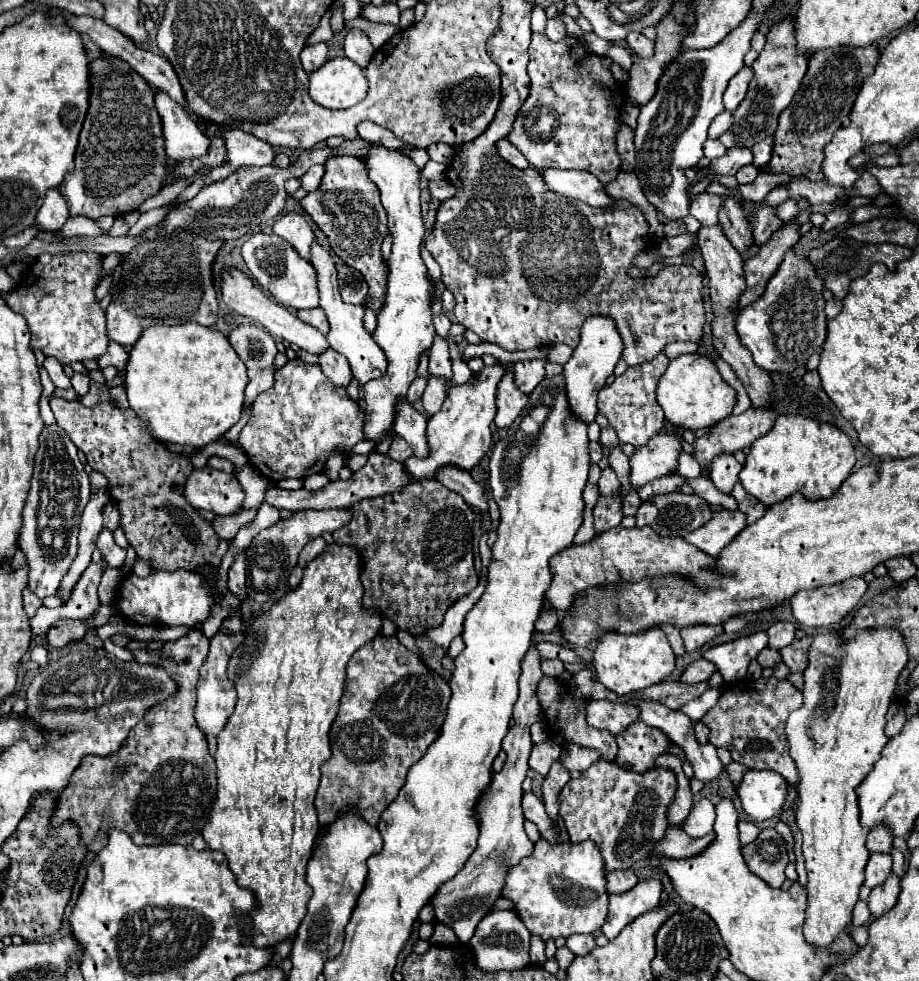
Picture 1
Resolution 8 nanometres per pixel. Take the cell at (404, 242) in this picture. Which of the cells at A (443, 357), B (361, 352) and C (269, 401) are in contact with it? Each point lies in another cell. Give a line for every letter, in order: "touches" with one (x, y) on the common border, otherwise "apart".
A: touches (432, 342)
B: touches (385, 356)
C: touches (363, 422)

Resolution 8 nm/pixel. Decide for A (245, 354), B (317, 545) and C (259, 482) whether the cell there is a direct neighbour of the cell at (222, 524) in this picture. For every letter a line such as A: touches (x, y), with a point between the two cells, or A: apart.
A: apart
B: apart
C: touches (247, 509)

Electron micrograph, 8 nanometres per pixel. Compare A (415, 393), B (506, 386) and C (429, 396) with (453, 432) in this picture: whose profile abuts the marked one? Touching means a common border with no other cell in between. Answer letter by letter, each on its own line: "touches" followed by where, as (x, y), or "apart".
A: apart
B: touches (496, 391)
C: touches (441, 406)

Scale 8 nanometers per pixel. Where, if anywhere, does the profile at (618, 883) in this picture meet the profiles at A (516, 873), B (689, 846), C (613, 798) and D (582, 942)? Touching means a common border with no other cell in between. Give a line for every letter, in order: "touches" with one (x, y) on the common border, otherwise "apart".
A: touches (605, 884)
B: apart
C: touches (618, 870)
D: apart

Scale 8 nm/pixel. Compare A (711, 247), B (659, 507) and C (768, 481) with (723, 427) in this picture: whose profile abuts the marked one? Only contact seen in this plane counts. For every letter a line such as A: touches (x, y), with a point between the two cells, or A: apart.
A: touches (762, 407)
B: apart
C: touches (767, 431)

